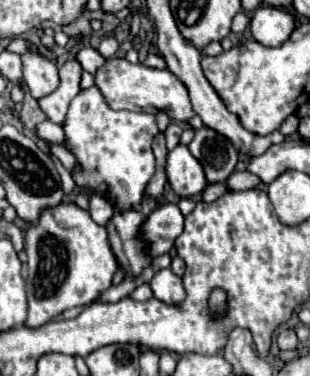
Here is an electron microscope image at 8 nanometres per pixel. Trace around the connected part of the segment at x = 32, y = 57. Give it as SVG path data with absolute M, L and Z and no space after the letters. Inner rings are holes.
M30 43L30 49L20 55L22 57L22 71L24 71L24 83L28 85L28 91L34 99L40 99L48 93L52 93L58 87L58 69L56 65L42 55L42 51Z

